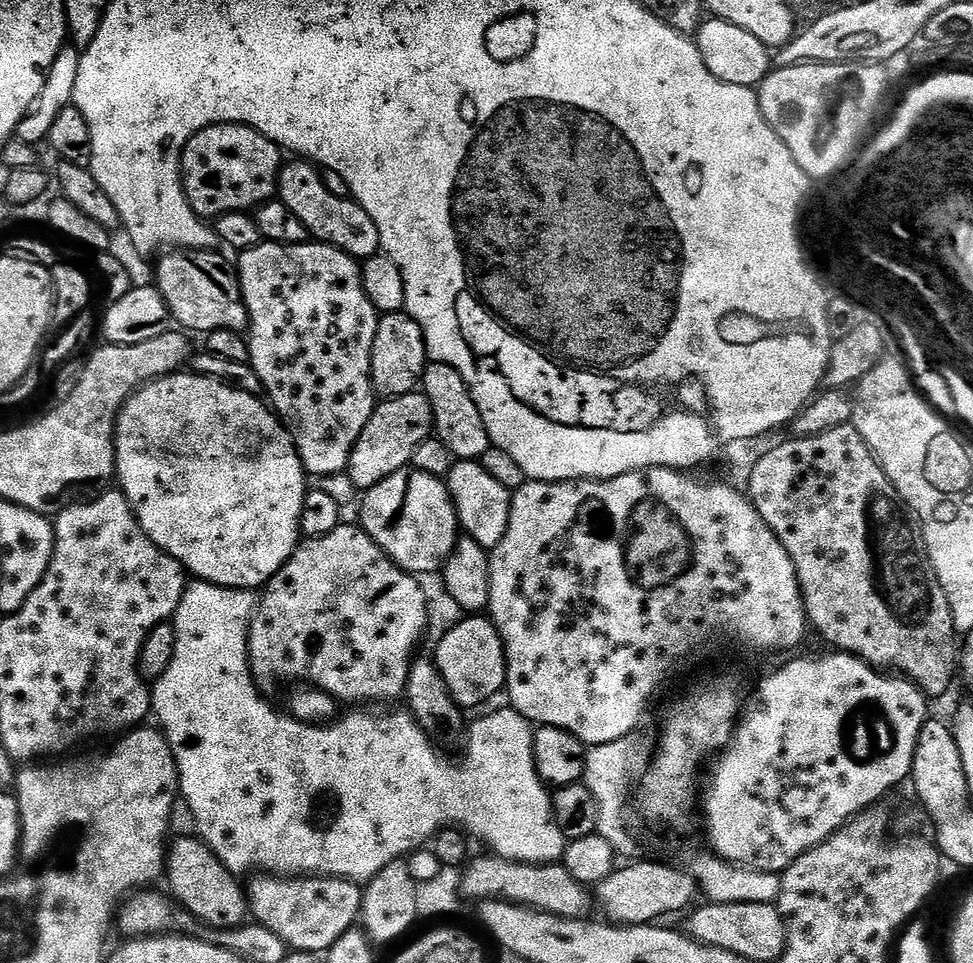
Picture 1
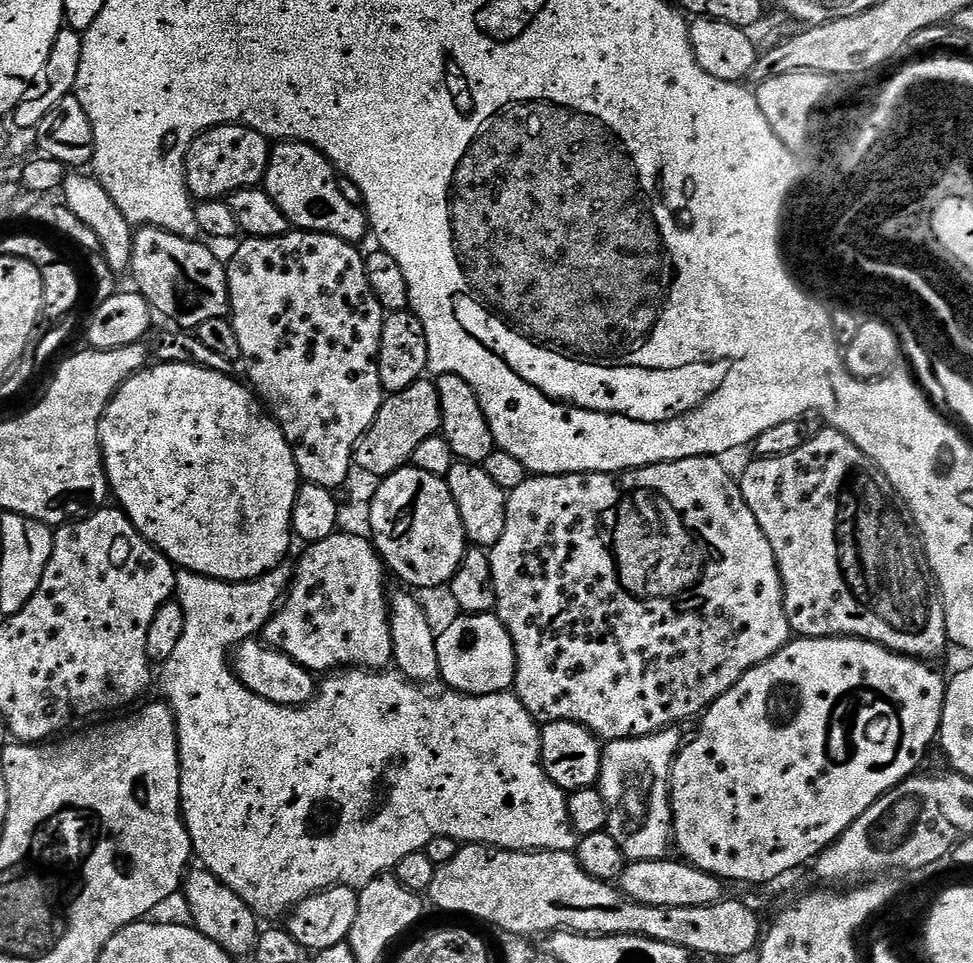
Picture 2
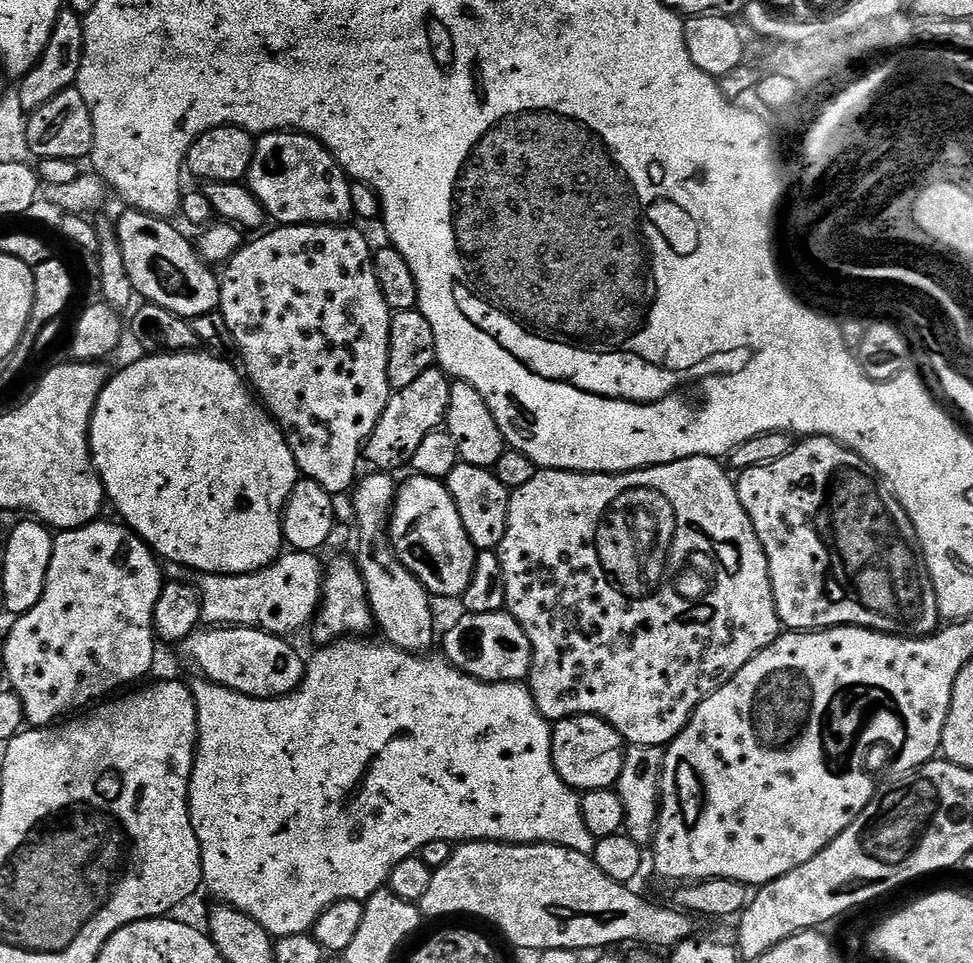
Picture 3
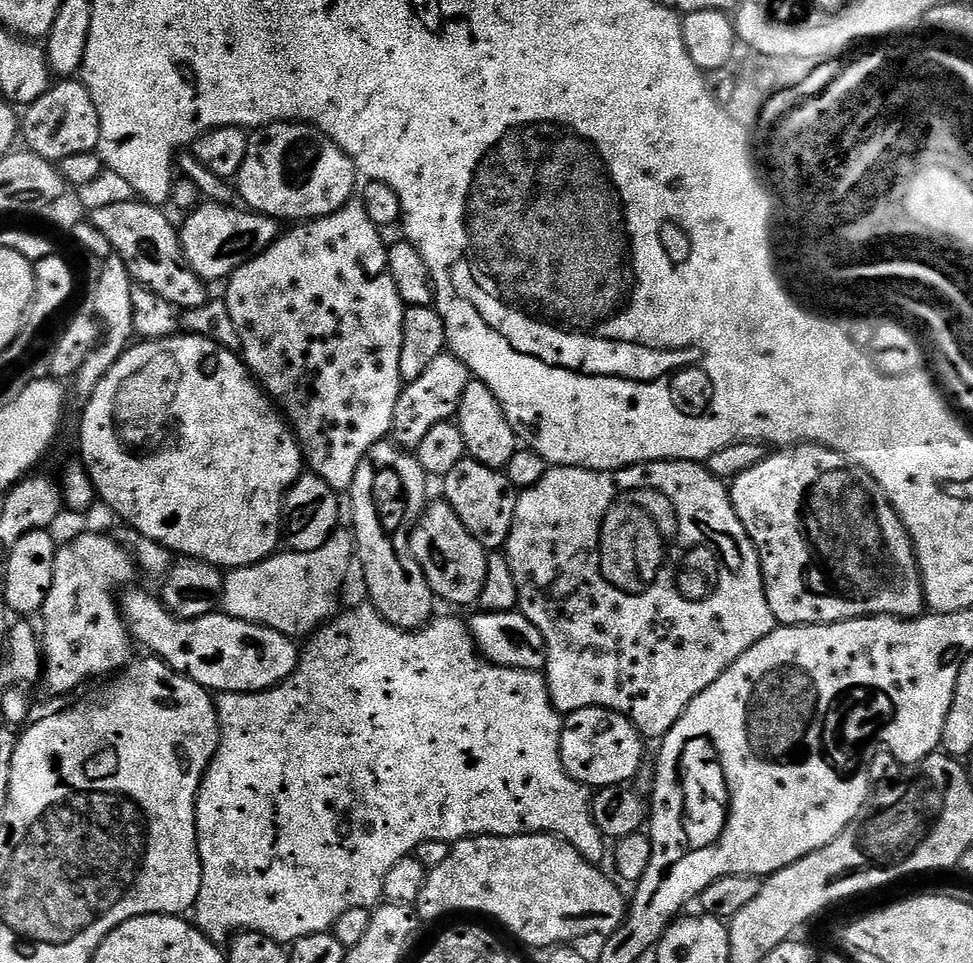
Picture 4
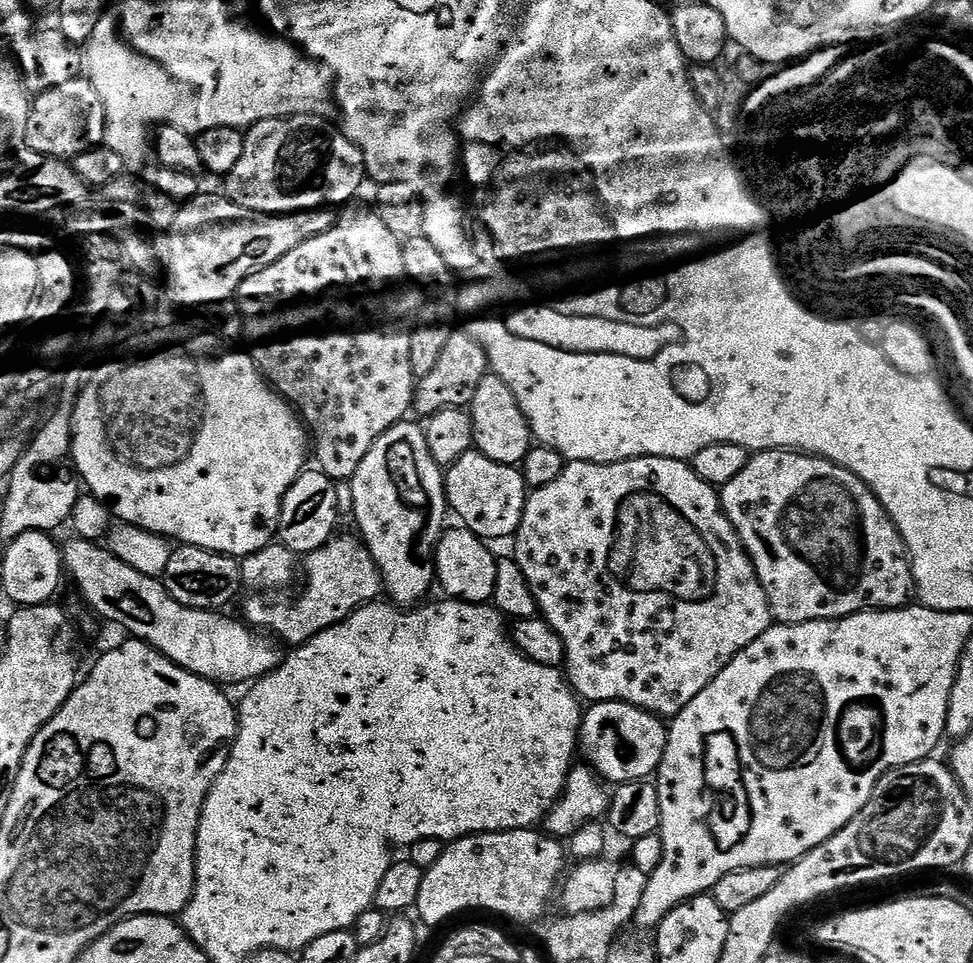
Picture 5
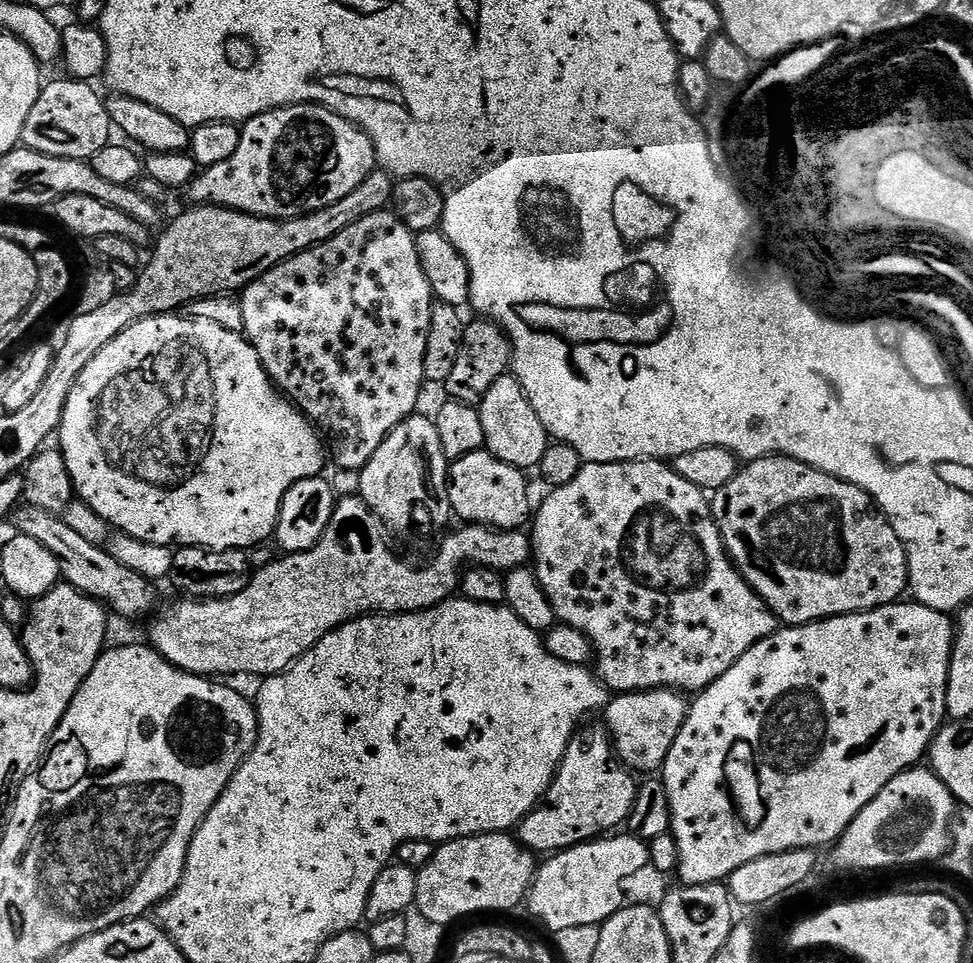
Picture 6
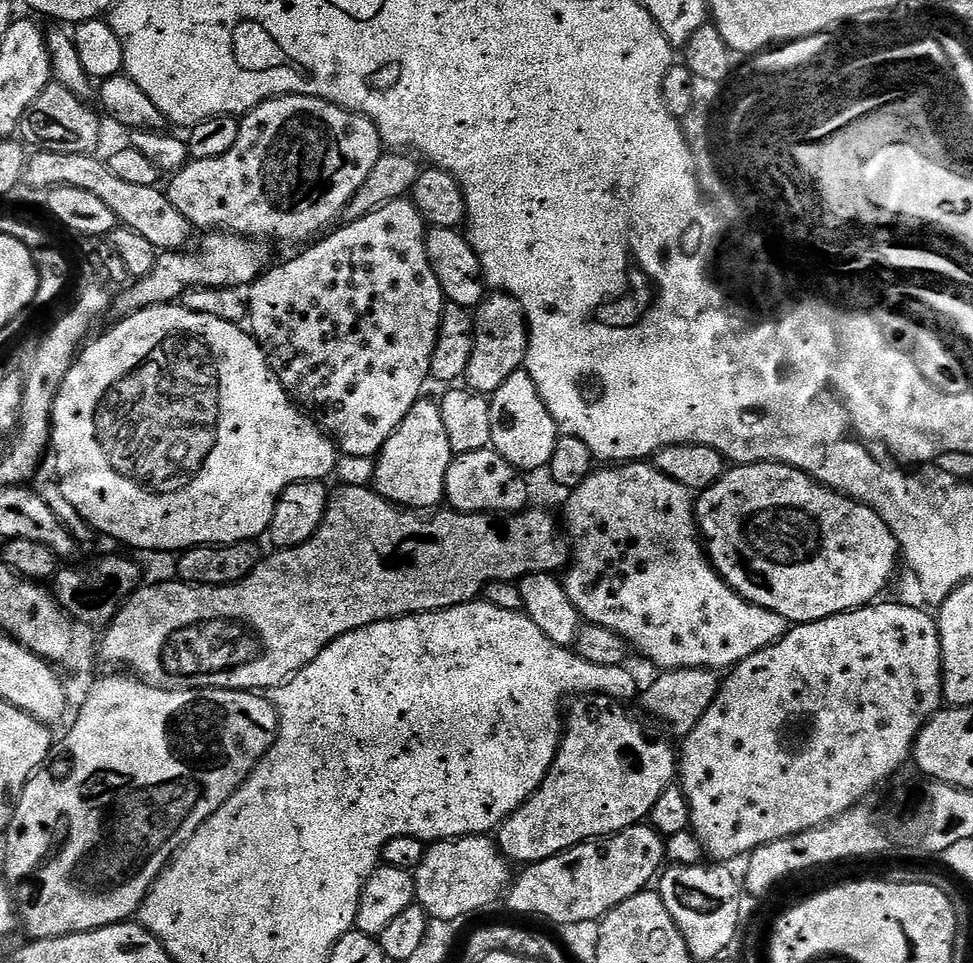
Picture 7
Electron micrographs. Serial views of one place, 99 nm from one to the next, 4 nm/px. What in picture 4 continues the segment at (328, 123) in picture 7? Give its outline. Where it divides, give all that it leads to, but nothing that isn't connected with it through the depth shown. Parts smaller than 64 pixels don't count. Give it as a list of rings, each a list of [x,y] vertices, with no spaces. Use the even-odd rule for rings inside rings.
[[[281,122],[257,128],[249,135],[246,158],[240,171],[234,177],[238,196],[245,200],[251,211],[270,216],[277,222],[307,222],[317,220],[320,216],[329,216],[343,208],[353,199],[358,181],[358,173],[354,162],[326,134],[322,134],[311,124],[299,122]]]

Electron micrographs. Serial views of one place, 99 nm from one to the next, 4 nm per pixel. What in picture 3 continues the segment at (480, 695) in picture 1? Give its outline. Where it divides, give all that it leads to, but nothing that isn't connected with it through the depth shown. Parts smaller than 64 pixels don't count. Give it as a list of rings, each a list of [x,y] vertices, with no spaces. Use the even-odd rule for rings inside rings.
[[[491,612],[490,614],[466,614],[454,630],[443,633],[443,653],[455,668],[461,668],[476,680],[494,682],[524,682],[532,671],[532,642],[523,625],[519,624],[511,612]]]

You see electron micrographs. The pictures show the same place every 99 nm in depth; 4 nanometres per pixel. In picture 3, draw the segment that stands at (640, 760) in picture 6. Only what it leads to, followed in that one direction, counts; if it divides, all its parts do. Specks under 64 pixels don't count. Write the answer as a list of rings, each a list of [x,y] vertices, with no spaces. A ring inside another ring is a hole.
[[[567,716],[552,724],[552,761],[564,782],[583,794],[616,788],[624,766],[626,741],[601,716]]]

